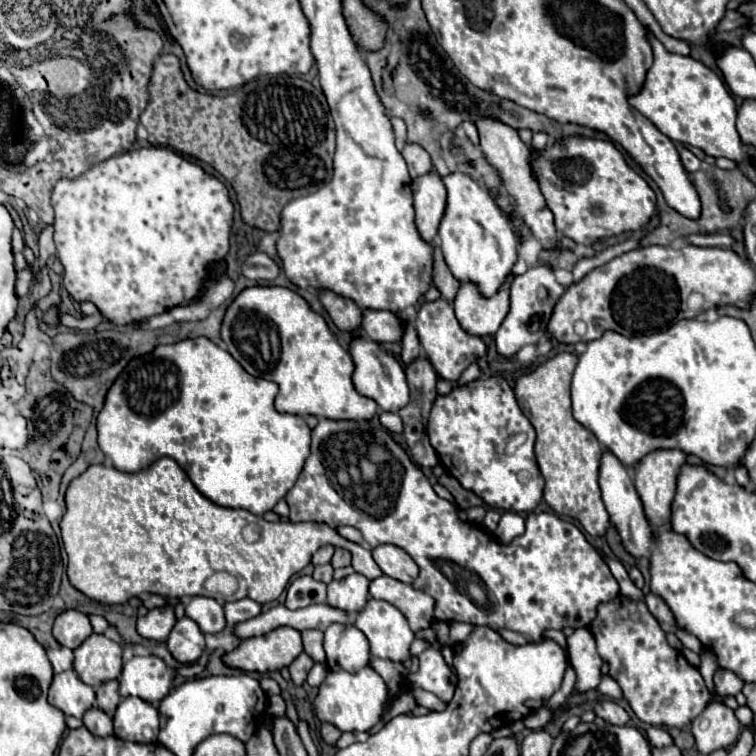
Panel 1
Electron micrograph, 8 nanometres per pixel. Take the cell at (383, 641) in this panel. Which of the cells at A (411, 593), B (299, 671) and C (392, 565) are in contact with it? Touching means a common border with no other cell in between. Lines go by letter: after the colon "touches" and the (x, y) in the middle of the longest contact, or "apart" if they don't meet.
A: touches (396, 608)
B: apart
C: apart

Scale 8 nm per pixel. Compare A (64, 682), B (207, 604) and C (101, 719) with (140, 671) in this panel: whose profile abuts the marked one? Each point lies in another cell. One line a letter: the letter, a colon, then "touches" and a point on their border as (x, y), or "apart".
A: apart
B: apart
C: apart

